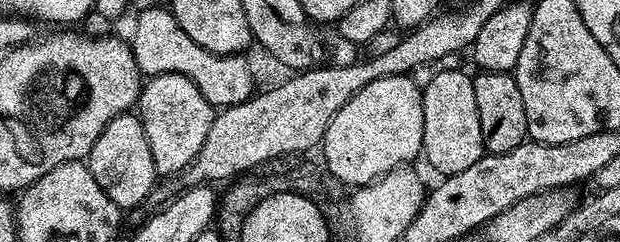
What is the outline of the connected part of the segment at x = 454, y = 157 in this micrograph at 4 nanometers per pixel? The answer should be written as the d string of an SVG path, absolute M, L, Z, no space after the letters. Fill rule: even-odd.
M465 69L443 71L435 76L426 87L422 88L423 99L423 150L424 160L429 160L429 165L437 175L448 175L467 171L471 163L479 163L481 157L486 156L485 144L483 143L483 131L479 123L479 107L475 107L475 87L473 77Z

